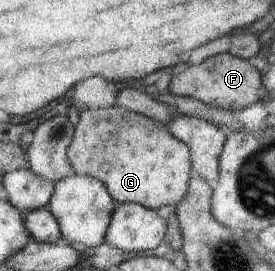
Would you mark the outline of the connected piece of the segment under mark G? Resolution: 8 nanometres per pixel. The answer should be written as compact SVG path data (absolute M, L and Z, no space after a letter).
M108 108L96 112L88 109L82 112L69 149L69 159L78 175L101 180L120 204L140 203L157 211L166 205L178 205L182 202L191 184L193 158L188 143L176 138L167 125L122 108Z

